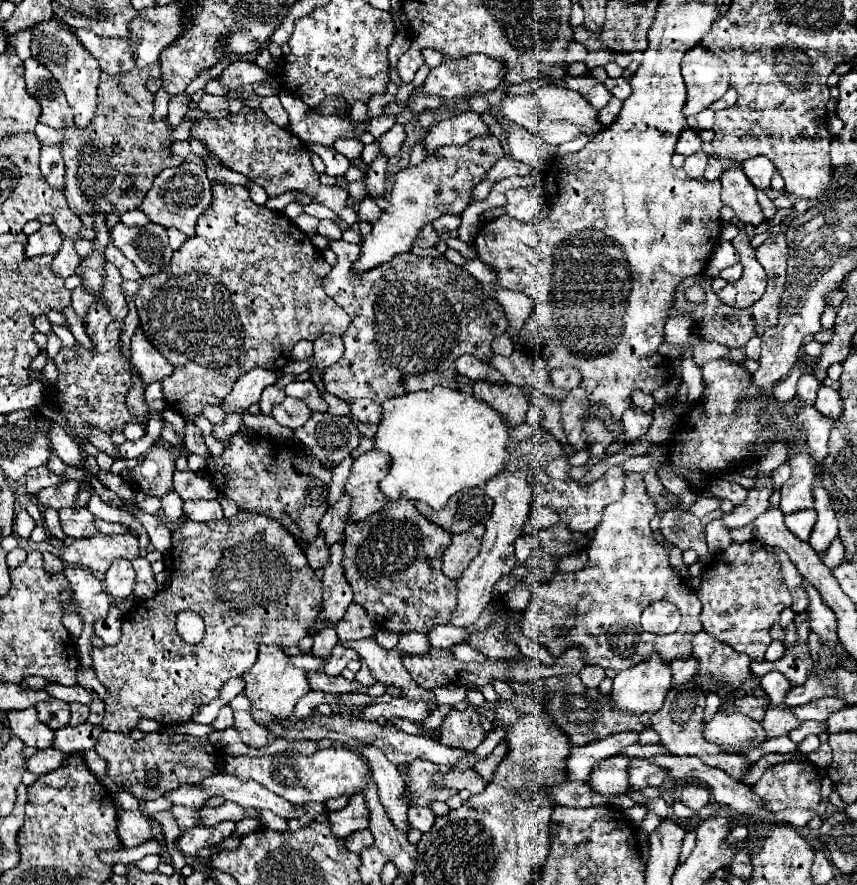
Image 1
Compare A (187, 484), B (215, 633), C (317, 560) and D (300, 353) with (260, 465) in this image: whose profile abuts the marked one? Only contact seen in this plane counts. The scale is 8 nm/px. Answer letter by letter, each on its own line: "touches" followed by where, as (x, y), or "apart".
A: touches (214, 485)
B: touches (261, 515)
C: touches (313, 541)
D: apart

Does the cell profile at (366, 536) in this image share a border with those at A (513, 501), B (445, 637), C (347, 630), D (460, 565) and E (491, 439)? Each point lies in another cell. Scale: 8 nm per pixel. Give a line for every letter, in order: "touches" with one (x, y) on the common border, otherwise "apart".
A: touches (456, 602)
B: touches (436, 625)
C: touches (365, 613)
D: touches (442, 561)
E: touches (401, 499)

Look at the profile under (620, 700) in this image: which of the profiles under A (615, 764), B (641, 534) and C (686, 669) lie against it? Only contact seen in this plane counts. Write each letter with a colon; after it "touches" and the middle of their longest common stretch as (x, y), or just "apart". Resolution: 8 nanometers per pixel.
A: apart
B: touches (646, 661)
C: touches (671, 675)

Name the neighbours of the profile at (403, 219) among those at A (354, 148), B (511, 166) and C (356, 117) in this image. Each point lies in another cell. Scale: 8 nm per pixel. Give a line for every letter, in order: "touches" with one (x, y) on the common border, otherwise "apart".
A: apart
B: touches (492, 165)
C: apart

